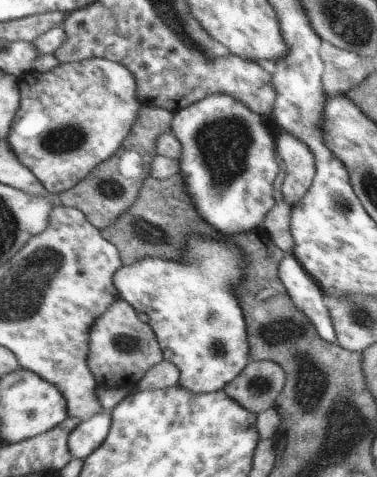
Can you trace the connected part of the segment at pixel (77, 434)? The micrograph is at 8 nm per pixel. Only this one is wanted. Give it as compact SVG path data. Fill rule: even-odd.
M102 410L91 418L81 420L69 434L69 451L72 458L85 459L106 440L111 427L111 415Z

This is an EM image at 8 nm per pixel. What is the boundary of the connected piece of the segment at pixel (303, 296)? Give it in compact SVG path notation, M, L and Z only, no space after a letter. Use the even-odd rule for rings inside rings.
M292 252L285 253L285 258L281 260L277 272L280 274L282 284L290 292L290 297L317 326L323 339L334 342L335 330L325 302L326 296Z

